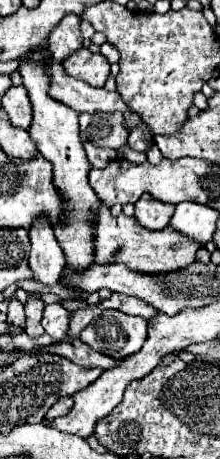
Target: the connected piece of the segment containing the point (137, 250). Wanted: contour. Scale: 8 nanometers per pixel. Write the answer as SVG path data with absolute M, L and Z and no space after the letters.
M102 205L98 213L98 223L96 223L96 263L108 263L110 257L118 247L120 253L116 255L118 263L128 265L134 271L148 273L148 275L158 275L158 273L168 273L174 269L182 269L190 263L194 263L196 251L202 247L198 241L192 241L190 237L184 237L182 233L176 233L176 229L166 227L162 231L148 231L144 229L134 217L120 215L118 219L110 215L110 209Z

